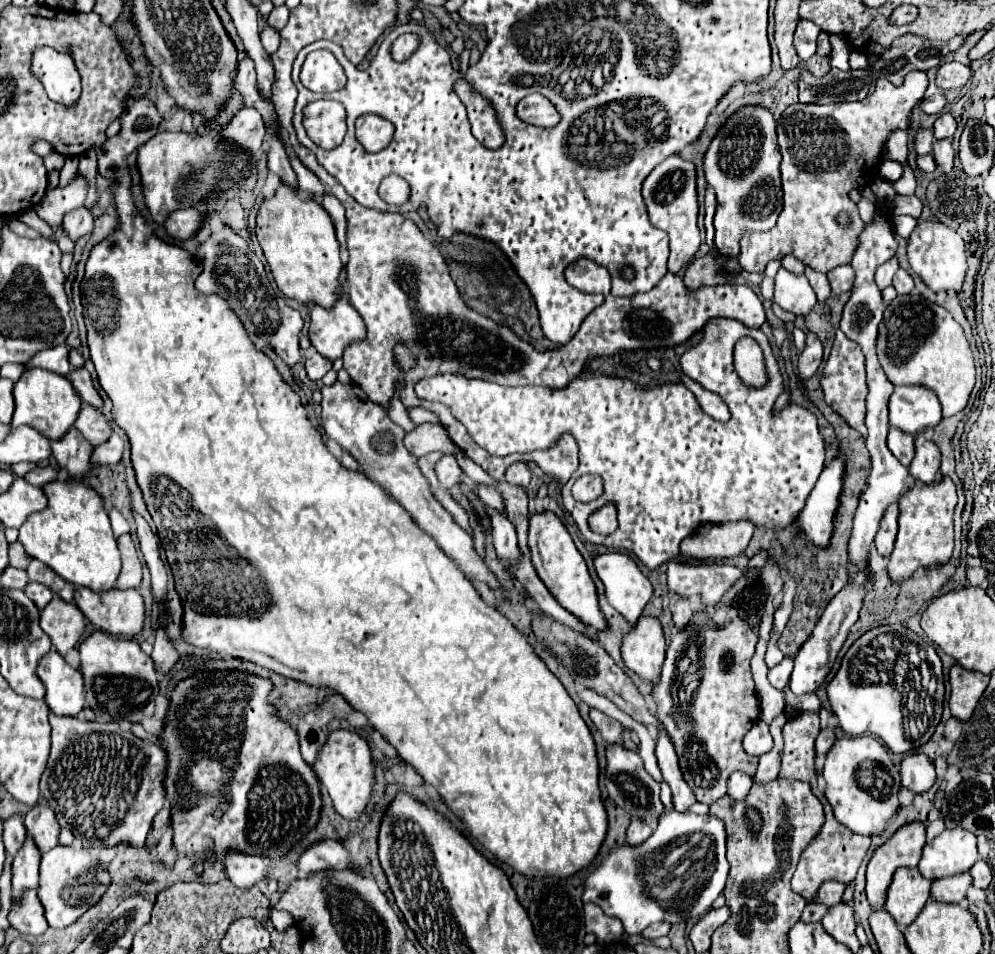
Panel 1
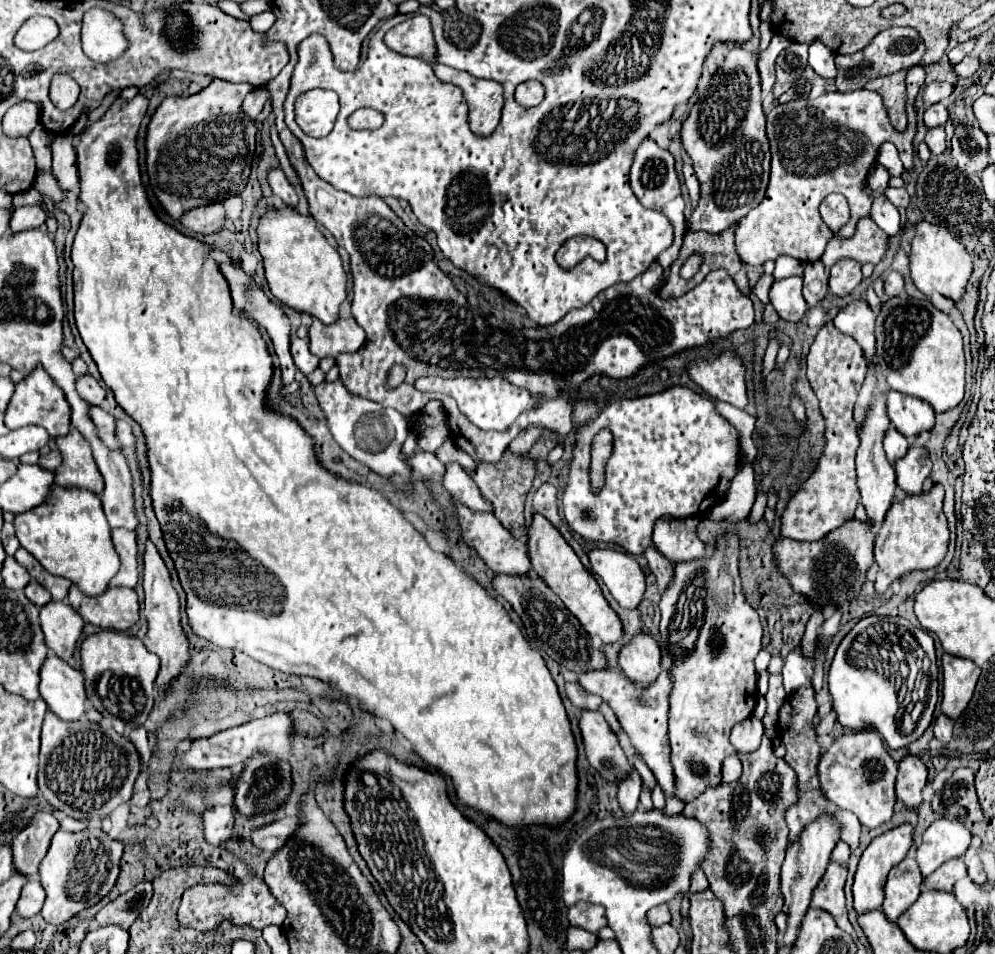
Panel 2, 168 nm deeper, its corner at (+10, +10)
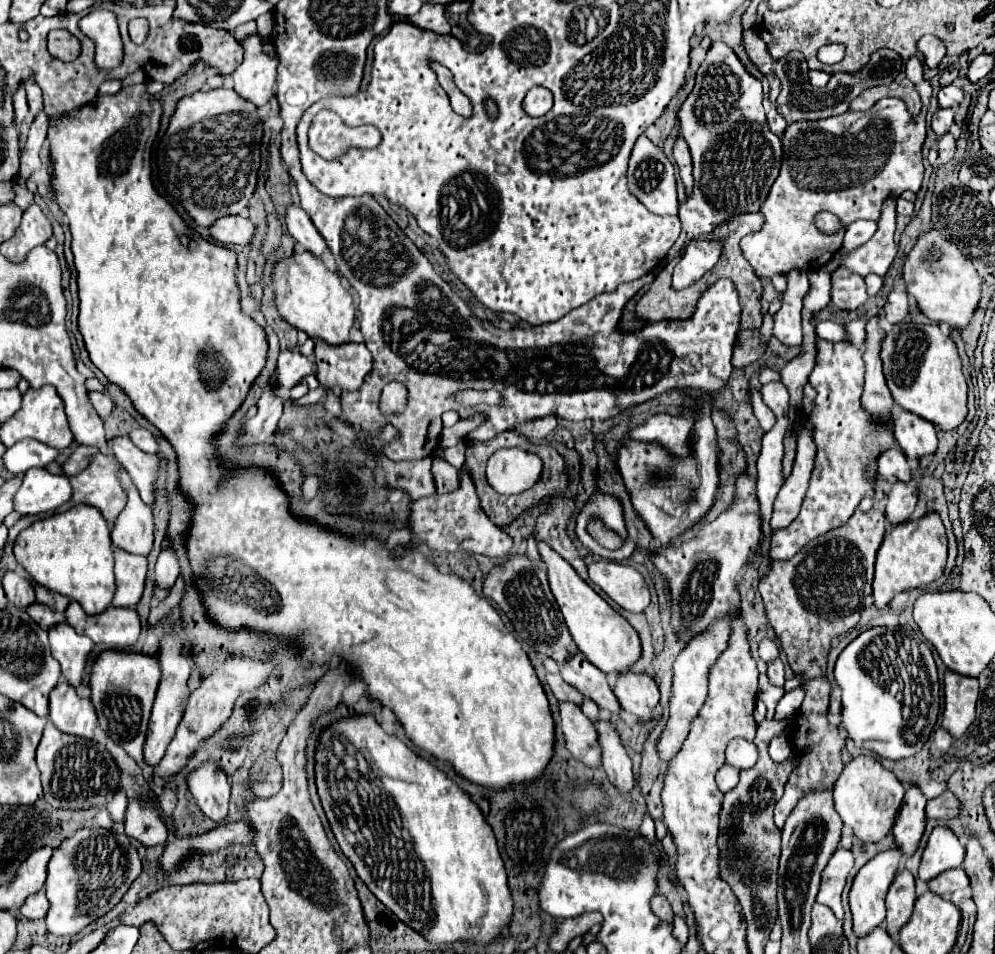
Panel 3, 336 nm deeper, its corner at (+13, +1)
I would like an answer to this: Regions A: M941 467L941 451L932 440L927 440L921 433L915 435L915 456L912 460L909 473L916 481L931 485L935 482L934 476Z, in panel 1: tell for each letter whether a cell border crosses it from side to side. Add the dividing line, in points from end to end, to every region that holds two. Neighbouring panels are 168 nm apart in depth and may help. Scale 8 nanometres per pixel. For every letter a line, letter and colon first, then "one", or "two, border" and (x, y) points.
A: one

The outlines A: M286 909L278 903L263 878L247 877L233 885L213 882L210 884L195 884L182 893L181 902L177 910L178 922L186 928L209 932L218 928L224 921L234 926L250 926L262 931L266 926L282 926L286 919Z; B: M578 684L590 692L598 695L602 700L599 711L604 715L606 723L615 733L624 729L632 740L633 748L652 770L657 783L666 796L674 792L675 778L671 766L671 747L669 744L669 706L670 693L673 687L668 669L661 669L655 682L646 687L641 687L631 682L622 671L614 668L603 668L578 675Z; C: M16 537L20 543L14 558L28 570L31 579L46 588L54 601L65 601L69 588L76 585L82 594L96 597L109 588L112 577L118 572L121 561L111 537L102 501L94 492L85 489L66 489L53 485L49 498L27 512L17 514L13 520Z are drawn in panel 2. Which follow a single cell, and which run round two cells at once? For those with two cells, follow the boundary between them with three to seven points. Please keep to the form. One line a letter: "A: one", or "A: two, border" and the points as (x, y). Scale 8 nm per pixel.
A: one
B: two, border (602, 701), (614, 712), (621, 728)
C: two, border (20, 547), (23, 547), (46, 570), (54, 575), (65, 577), (72, 585)

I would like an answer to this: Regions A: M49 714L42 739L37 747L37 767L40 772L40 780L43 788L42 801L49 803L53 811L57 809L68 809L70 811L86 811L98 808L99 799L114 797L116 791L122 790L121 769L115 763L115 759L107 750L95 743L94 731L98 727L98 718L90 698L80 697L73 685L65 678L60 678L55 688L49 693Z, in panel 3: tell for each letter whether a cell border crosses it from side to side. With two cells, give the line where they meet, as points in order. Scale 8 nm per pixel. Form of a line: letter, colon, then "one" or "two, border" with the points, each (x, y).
A: two, border (49, 722), (52, 722), (64, 732), (92, 739)

